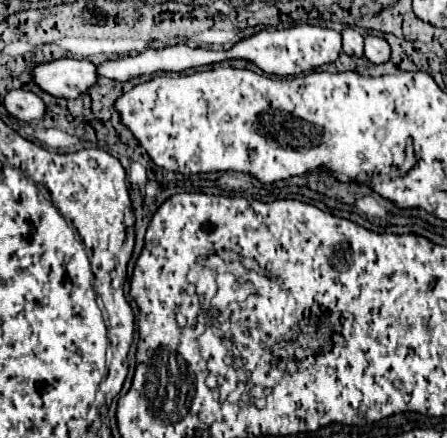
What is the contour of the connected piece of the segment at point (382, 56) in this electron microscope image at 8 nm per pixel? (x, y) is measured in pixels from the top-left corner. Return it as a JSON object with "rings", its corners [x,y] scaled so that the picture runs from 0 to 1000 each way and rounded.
{"rings":[[[821,80],[817,84],[817,130],[839,144],[839,148],[852,148],[852,144],[866,144],[870,130],[875,130],[875,112],[870,112],[870,98],[852,84],[839,84],[839,80]]]}

